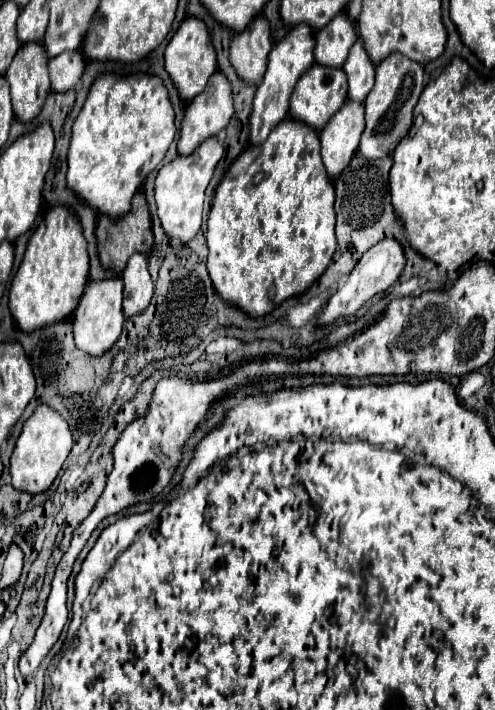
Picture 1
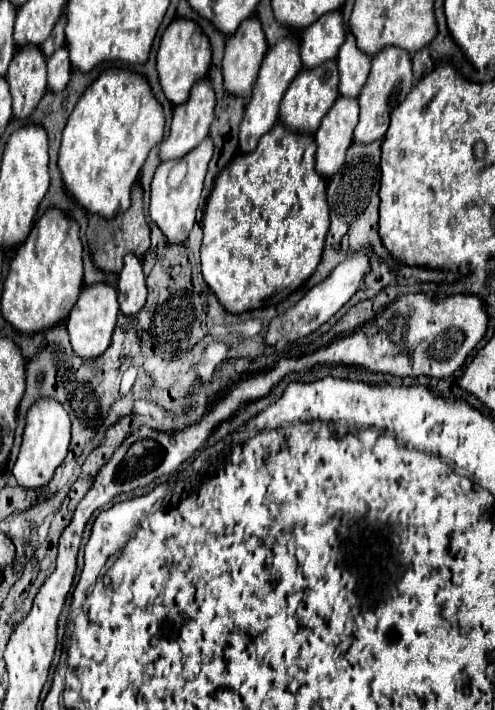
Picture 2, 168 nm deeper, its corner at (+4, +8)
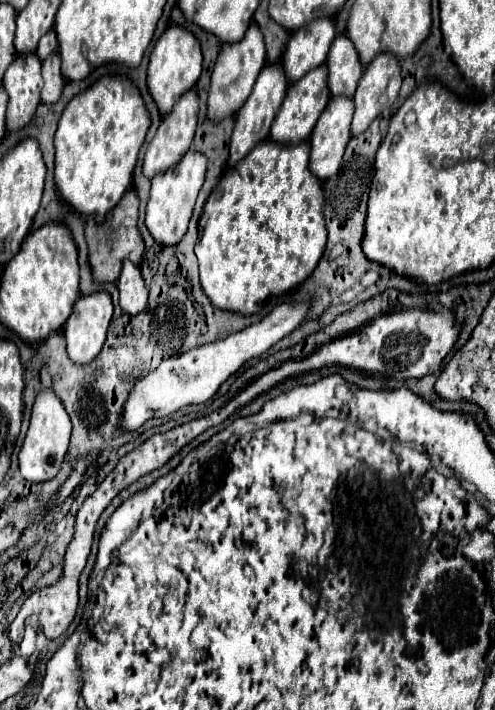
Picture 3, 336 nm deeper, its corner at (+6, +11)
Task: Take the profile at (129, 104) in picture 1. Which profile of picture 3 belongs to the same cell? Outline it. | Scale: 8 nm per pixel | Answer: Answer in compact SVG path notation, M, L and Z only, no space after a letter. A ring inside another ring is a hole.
M102 77L84 93L76 95L64 109L56 131L56 189L60 197L82 215L94 215L104 221L108 211L122 199L132 185L132 171L144 143L150 117L136 85L122 77Z

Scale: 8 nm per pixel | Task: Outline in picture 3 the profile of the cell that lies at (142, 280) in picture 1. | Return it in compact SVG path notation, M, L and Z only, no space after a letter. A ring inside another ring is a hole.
M124 261L122 275L118 279L118 289L120 289L120 307L124 313L136 315L140 311L138 307L146 307L148 287L144 285L140 269L130 261Z

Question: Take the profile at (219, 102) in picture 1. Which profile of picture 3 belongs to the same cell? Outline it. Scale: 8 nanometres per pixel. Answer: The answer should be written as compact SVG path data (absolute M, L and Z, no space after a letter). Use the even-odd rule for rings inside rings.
M188 91L186 95L182 95L178 99L178 103L174 105L172 113L160 123L154 139L150 141L148 149L146 149L146 155L144 155L144 167L142 167L142 173L152 179L154 175L162 173L162 171L168 171L172 167L176 167L182 159L182 155L190 149L192 145L192 139L194 139L194 131L196 131L196 123L198 123L198 95L196 91Z

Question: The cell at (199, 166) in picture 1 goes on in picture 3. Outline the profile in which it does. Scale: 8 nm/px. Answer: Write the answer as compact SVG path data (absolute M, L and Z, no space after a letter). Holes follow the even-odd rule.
M188 151L182 157L180 165L176 165L176 173L166 171L152 179L150 199L146 205L146 227L160 245L176 245L184 237L188 221L194 211L198 191L204 183L204 175L206 175L206 157L198 151Z

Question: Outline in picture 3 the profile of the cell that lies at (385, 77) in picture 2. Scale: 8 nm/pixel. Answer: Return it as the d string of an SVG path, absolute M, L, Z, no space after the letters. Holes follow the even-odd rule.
M380 53L366 69L358 83L354 105L354 119L352 119L352 135L364 133L368 125L388 113L394 105L398 91L402 85L400 63L394 55Z

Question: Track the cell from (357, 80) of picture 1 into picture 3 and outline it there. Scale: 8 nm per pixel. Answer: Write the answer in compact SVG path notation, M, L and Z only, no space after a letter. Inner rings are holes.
M336 35L326 57L328 67L328 89L330 95L352 97L362 77L362 65L356 49L346 35Z

